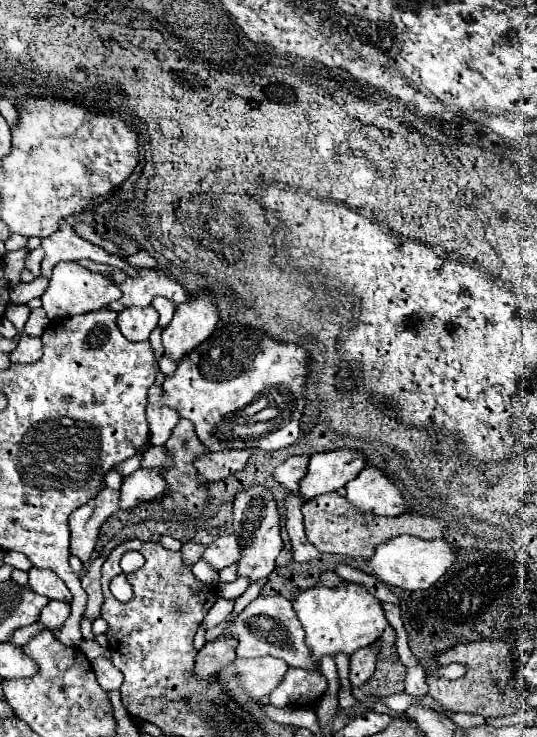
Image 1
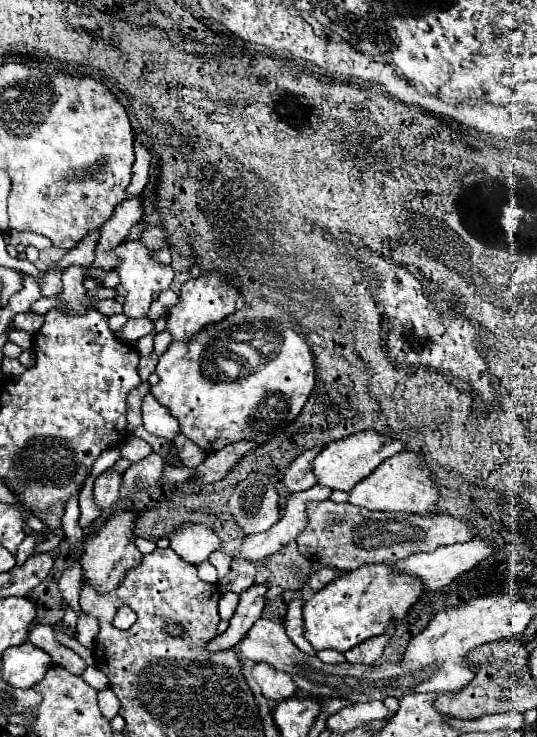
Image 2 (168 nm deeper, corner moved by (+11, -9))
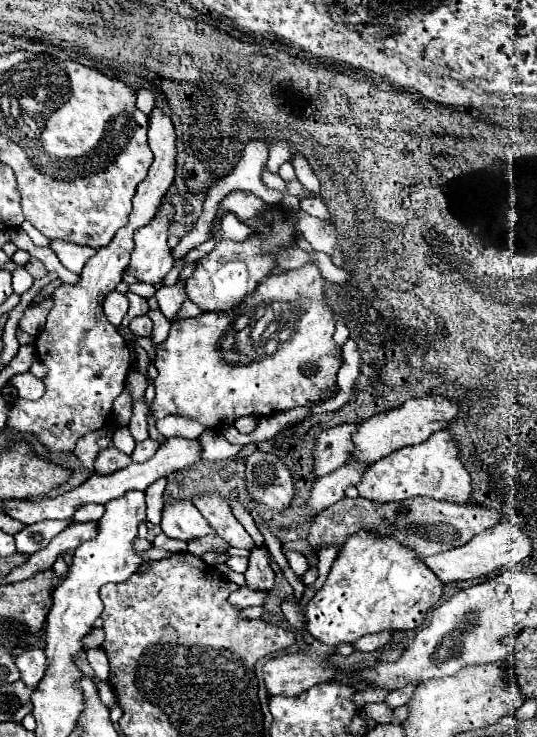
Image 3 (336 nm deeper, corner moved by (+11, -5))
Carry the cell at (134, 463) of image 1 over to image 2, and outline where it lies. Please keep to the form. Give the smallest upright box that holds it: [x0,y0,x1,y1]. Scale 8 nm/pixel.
[119,436,153,464]

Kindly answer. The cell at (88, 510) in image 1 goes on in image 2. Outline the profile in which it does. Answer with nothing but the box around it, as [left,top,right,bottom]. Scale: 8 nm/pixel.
[95,470,121,512]

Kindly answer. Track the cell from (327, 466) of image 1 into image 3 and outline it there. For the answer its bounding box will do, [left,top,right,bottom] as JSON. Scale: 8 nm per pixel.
[353,394,459,466]

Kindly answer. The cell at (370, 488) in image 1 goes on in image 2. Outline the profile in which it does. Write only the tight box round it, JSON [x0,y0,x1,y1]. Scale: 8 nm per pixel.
[349,452,437,514]

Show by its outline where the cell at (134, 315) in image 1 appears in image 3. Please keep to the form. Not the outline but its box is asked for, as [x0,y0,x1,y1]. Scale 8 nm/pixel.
[129,316,153,338]

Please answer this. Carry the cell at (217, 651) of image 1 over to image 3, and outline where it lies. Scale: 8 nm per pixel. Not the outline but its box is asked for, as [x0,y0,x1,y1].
[245,546,275,590]

